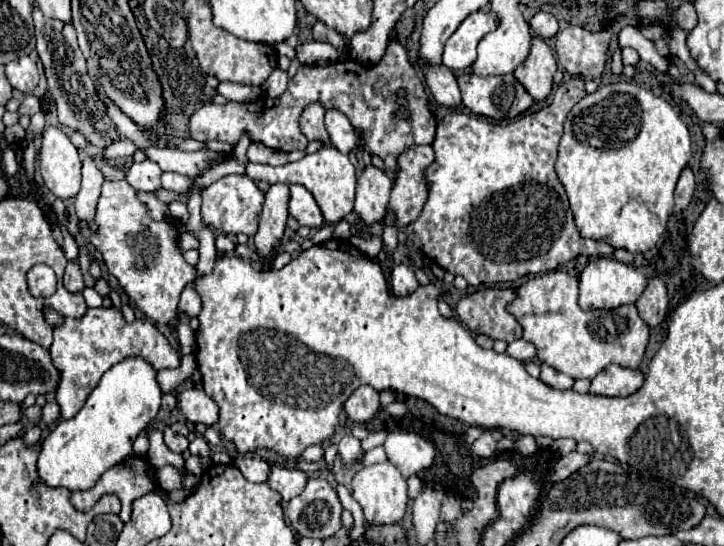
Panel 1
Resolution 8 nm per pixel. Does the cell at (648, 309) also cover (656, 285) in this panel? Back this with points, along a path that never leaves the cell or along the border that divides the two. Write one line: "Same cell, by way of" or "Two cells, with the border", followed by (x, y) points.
Same cell, by way of (653, 297)

